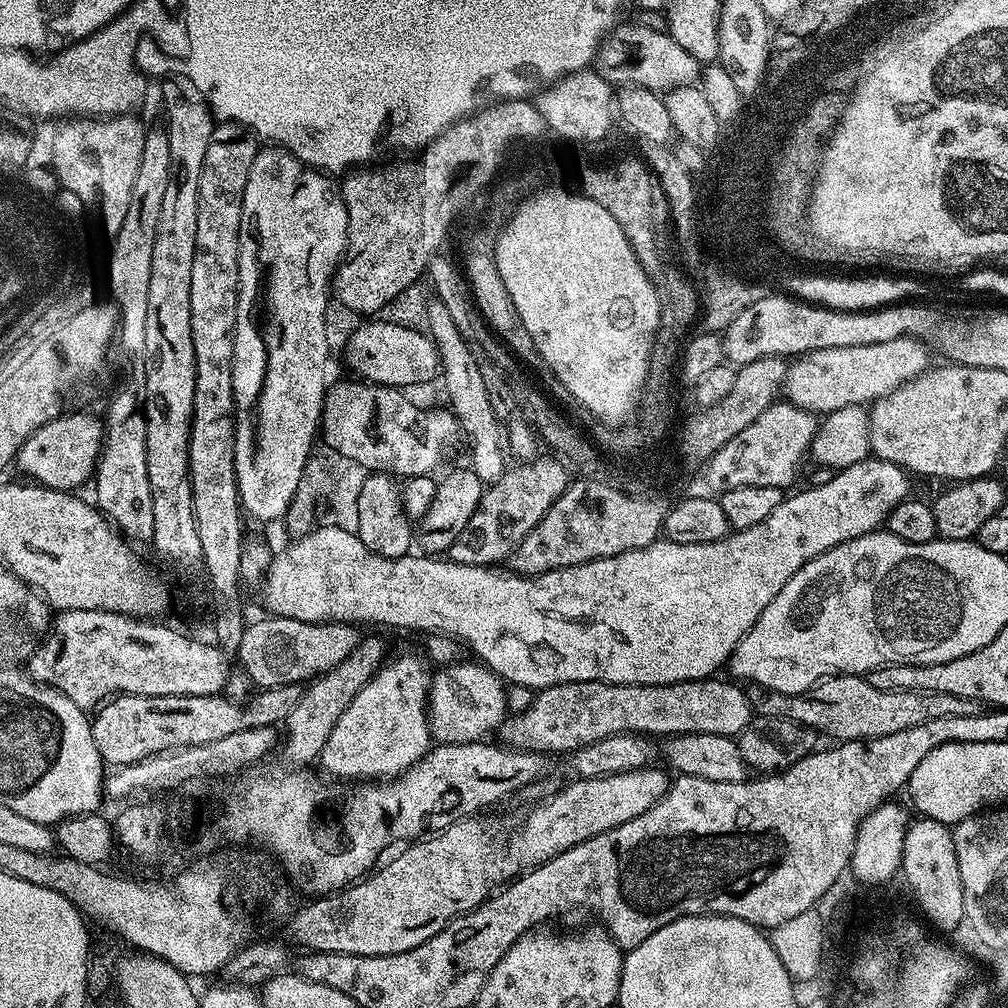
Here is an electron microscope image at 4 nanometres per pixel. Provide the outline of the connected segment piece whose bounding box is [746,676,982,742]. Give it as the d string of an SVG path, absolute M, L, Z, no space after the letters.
M830 676L826 680L821 680L819 684L812 685L807 692L798 696L771 692L769 688L755 686L749 687L746 693L752 702L753 709L759 715L798 722L802 726L813 728L817 734L824 735L825 732L826 735L833 736L836 739L833 741L836 742L886 738L886 734L898 734L898 730L910 730L910 726L922 726L922 722L934 722L934 718L971 718L973 714L982 711L982 706L977 700L958 698L958 694L938 694L927 690L918 692L877 690L874 686L870 686L870 682L864 676Z

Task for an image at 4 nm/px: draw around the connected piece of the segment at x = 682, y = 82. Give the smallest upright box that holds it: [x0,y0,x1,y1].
[594,23,701,94]

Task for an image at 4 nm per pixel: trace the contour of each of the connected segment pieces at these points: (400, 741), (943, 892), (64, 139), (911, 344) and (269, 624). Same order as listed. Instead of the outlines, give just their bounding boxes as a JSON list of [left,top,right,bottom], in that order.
[[318,656,430,782],[903,818,965,934],[27,114,145,234],[782,336,930,414],[238,615,362,689]]

